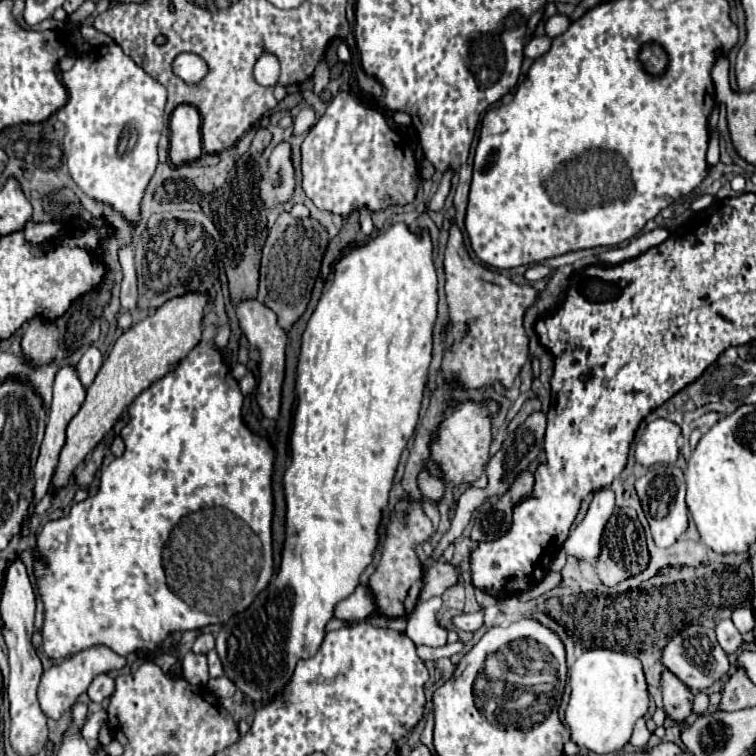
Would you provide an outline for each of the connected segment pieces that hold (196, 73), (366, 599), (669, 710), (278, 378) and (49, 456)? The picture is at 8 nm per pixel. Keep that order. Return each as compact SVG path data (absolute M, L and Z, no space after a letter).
M182 52L182 54L178 54L178 56L174 58L172 68L174 68L174 74L180 76L186 84L196 84L196 82L200 82L200 80L206 76L206 72L208 72L208 66L204 64L204 60L202 60L200 56L192 54L192 52Z
M358 586L348 598L336 604L334 618L346 622L358 622L358 620L366 620L374 612L376 612L376 604L372 604L372 592L368 592L368 586Z
M666 668L660 674L660 684L662 684L662 698L664 698L666 714L676 722L684 722L692 714L694 696L690 688Z
M254 298L238 302L236 304L236 316L240 320L242 332L246 334L248 342L252 346L256 346L260 350L260 356L262 356L262 360L260 360L260 382L258 382L258 388L256 388L258 406L262 408L262 414L266 418L276 420L278 414L280 414L280 392L282 392L285 374L286 334L276 324L276 314Z
M62 366L62 368L56 372L54 398L52 398L52 406L50 406L50 412L48 412L48 426L46 426L46 434L44 434L44 440L42 440L40 456L38 456L38 462L36 462L36 468L34 468L34 476L36 476L34 502L32 502L32 506L28 508L28 518L32 516L32 510L34 510L36 502L38 502L42 496L46 496L46 492L48 492L48 488L50 488L50 480L52 480L52 474L54 474L56 464L58 464L60 448L64 446L64 440L66 440L66 426L68 426L68 422L72 420L72 416L76 416L76 412L80 410L84 398L86 398L86 390L84 390L84 386L82 386L80 380L78 380L76 368L74 368L74 366Z

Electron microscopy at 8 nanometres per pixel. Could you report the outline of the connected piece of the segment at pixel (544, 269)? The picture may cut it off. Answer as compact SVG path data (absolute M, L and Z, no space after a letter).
M536 264L536 266L528 268L526 278L528 278L530 282L538 282L538 280L544 280L548 274L550 274L550 268L548 268L548 266L544 266L544 264Z

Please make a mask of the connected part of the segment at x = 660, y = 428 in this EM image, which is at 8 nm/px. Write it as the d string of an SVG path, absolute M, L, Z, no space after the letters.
M658 418L650 422L642 436L636 442L636 462L642 466L652 466L658 462L672 464L678 458L678 438L680 438L680 426L672 420Z

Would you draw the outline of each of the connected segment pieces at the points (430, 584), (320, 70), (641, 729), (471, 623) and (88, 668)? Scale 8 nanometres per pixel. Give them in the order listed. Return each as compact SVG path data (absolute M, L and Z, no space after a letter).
M436 562L432 568L426 570L424 574L424 590L420 594L420 602L432 598L432 596L442 596L446 588L454 586L458 580L458 570L446 562Z
M324 58L317 64L312 78L314 78L312 91L314 94L319 95L330 81L330 70Z
M640 718L640 720L636 722L636 726L634 726L634 734L632 734L632 738L630 738L630 744L632 744L634 748L646 748L648 738L650 738L650 732L646 730L644 718Z
M484 610L472 612L472 614L460 614L454 618L454 626L458 630L468 630L468 632L476 632L478 628L482 628L484 624Z
M92 646L84 652L78 652L76 656L66 658L62 664L54 664L50 670L46 670L40 678L40 686L38 686L38 700L42 710L46 712L46 716L58 720L64 712L68 712L68 708L72 708L72 704L88 690L90 682L102 674L102 672L112 672L112 670L120 670L124 668L126 658L116 654L114 650L110 650L108 646Z

